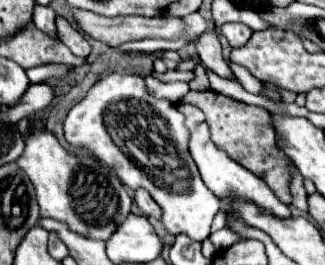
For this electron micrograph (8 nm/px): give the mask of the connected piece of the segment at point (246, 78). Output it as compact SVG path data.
M231 63L231 69L233 69L233 75L239 79L239 83L241 83L249 93L255 93L255 95L263 93L263 83L261 83L259 79L255 79L245 67Z

